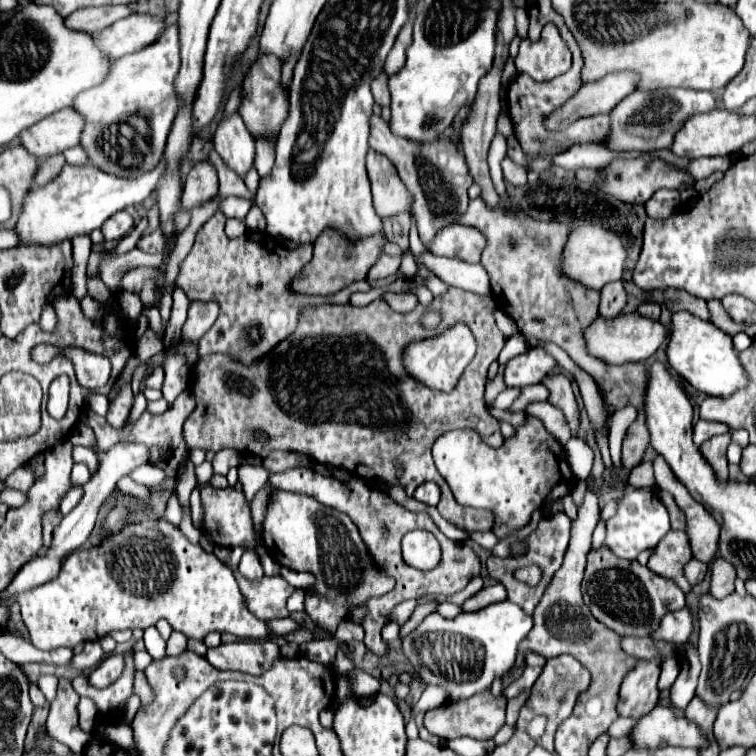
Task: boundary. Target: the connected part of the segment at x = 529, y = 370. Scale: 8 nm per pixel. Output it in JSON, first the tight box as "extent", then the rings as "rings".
{"extent":[504,348,556,388],"rings":[[[530,348],[528,352],[512,358],[504,370],[504,384],[508,388],[524,388],[538,384],[546,374],[552,372],[556,360],[542,348]]]}

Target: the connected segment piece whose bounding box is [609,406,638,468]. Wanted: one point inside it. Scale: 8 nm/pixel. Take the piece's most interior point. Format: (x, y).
(620, 421)

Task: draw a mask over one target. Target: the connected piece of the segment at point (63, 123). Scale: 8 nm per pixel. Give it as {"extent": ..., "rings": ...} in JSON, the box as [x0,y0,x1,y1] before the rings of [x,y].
{"extent":[20,108,84,160],"rings":[[[62,108],[20,132],[20,144],[38,160],[80,144],[84,118],[74,108]]]}

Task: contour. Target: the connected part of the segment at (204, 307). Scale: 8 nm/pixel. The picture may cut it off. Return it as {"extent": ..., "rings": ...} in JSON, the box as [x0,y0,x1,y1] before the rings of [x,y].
{"extent":[182,302,218,344],"rings":[[[192,302],[188,310],[188,320],[182,326],[182,344],[196,344],[218,318],[216,302]]]}

